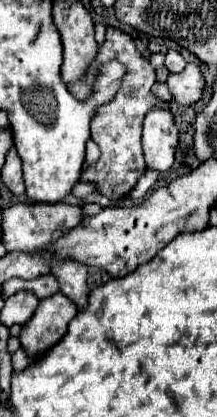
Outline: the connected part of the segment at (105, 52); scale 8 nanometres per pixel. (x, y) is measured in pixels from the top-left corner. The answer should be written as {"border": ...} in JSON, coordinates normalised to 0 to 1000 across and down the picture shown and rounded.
{"border":[[[488,62],[488,96],[452,115],[442,139],[424,144],[424,158],[479,153],[479,144],[553,144],[590,163],[590,182],[571,187],[571,201],[553,206],[544,230],[525,230],[516,245],[488,254],[461,254],[452,273],[424,283],[424,336],[461,355],[461,384],[396,403],[369,422],[369,436],[424,436],[461,465],[479,465],[507,480],[553,480],[599,465],[599,456],[627,446],[645,422],[673,412],[673,393],[654,379],[654,288],[664,278],[710,259],[765,259],[774,245],[747,245],[700,225],[700,206],[719,197],[719,173],[691,158],[691,149],[627,120],[618,96],[562,77],[553,67]]]}

